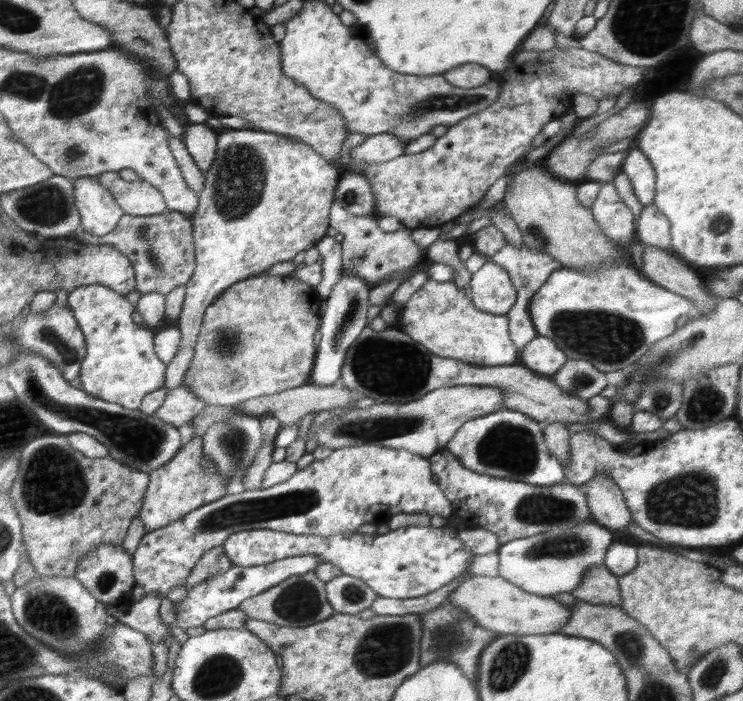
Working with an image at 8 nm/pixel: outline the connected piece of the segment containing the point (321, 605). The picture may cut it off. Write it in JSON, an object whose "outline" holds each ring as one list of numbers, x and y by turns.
{"outline":[[314,571,294,575,284,581,257,596,248,598,238,609,244,609,250,619,268,621,285,627,310,626,315,622,326,620,336,613,327,600,325,583,316,576]]}

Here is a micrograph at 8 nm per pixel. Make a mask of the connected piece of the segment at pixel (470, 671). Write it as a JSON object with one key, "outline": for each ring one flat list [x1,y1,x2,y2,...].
{"outline":[[444,601,439,607,417,615,420,616,420,622,422,622,421,668,428,666,430,662,436,662,436,660,452,662,460,668,460,672,464,672,466,678,476,684,478,662,480,662,482,650,501,634,480,627,472,615,466,615,460,607,452,605,450,601]]}

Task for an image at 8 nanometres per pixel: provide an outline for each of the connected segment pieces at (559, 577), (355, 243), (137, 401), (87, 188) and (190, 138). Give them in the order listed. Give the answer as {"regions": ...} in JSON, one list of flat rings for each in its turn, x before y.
{"regions":[[[593,518,571,526,567,531,548,531,517,538,501,545,498,551,498,576,525,592,550,597,572,593,584,580,590,568,604,566,606,552,614,542,614,534]],[[334,200,328,212,328,222,330,227,344,236,342,272,356,273,366,282,382,283,389,280,396,271,411,267,423,258,418,244,412,240,412,229,400,227,396,231,385,232,378,225,377,215,350,214]],[[102,284,78,286,68,292,68,305,85,333,88,352,81,366,82,390,87,395,136,410,150,392,164,387,167,364,154,350,154,332,143,324,132,322,134,306]],[[98,176,73,179,73,184,74,202,82,218,80,230,98,236,112,233,125,210,110,189,98,182]],[[189,123,184,126,184,146,202,173,212,166,216,156,217,135,203,123]]]}

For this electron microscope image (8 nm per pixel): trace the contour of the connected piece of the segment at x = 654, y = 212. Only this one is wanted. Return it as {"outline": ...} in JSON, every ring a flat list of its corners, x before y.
{"outline":[[656,205,642,206,636,232,642,243,671,250,670,221,656,208]]}

